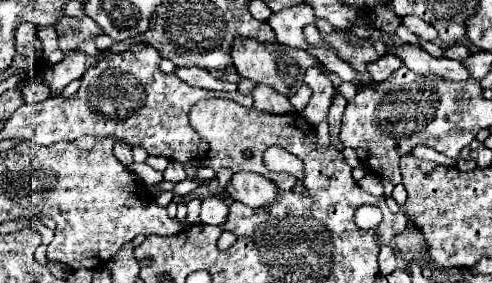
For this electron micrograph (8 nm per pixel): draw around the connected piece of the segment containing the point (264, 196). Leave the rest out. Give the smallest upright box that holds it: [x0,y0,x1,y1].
[227,172,283,208]

